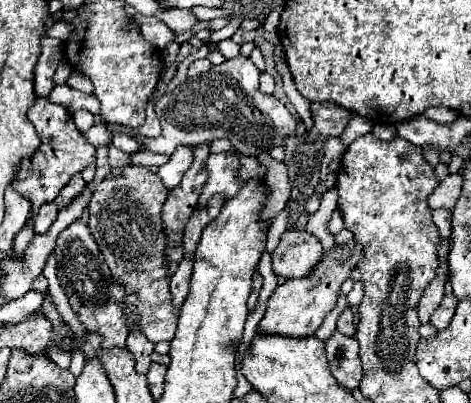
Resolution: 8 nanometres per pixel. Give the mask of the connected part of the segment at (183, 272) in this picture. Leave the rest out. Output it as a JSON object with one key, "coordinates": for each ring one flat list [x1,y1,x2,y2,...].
{"coordinates":[[184,256,180,262,178,270,170,278,170,292,174,296,174,308,180,310,184,298,188,296,188,284,190,284,190,274,192,274,192,258]]}

